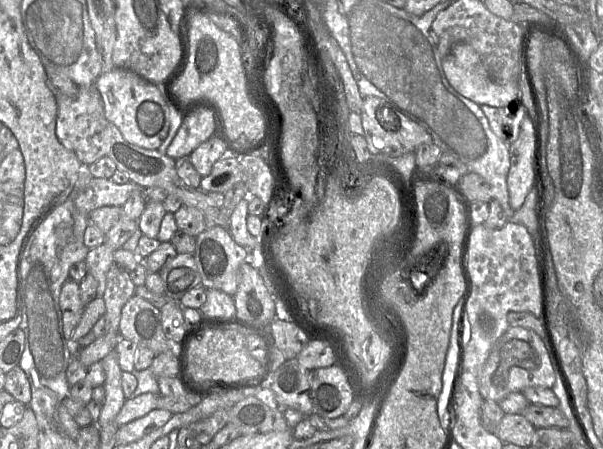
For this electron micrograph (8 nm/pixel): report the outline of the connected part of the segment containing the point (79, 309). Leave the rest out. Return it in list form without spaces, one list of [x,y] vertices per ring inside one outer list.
[[[71,278],[67,279],[62,285],[59,303],[63,316],[64,336],[70,340],[85,310],[80,297],[80,283]]]

